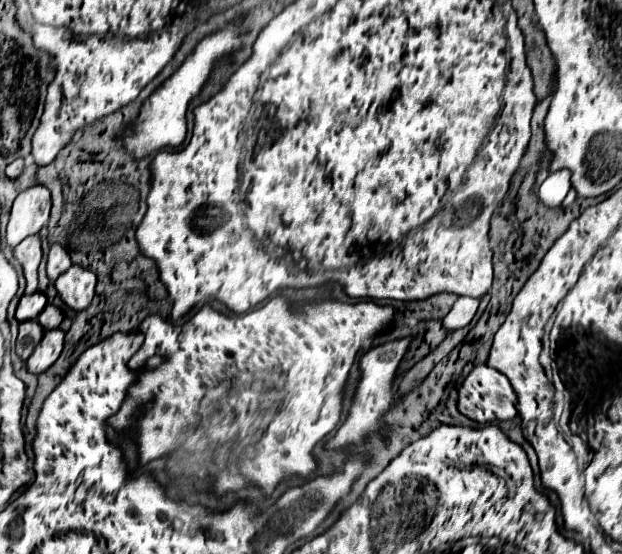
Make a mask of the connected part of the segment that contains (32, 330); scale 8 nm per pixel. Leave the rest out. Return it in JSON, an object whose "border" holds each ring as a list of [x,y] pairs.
{"border":[[[36,319],[20,323],[20,333],[18,333],[18,341],[16,341],[16,353],[18,353],[18,357],[22,361],[26,361],[32,355],[34,347],[40,343],[42,335],[44,335],[44,329],[40,327],[40,323]]]}

